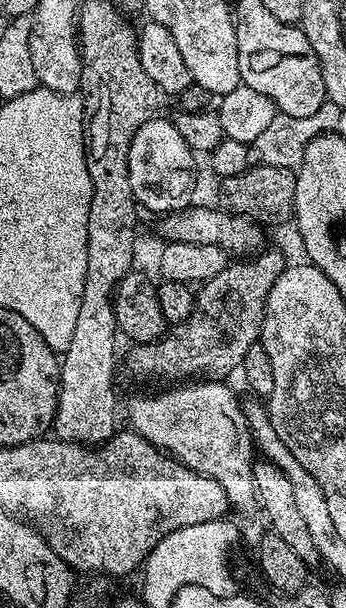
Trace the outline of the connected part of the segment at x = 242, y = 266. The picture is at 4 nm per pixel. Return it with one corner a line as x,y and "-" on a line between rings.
261,248
260,252
249,256
247,259
233,260
222,271
218,271
218,275
214,275
214,279
203,282
195,290
196,302
194,303
194,311
190,311
190,315
180,325
171,326
170,332
161,337
159,341
152,342
151,345
136,345
132,353
132,365
140,373
153,373
156,377
180,377
176,379
224,379
227,373
232,373
243,366
246,359
246,351
250,351
252,345
257,344
260,339
260,328
262,327
262,319
264,318
264,303
266,295
270,291
270,287
274,285
274,279
278,279
278,275
282,275
282,271
286,268
286,260
276,249

